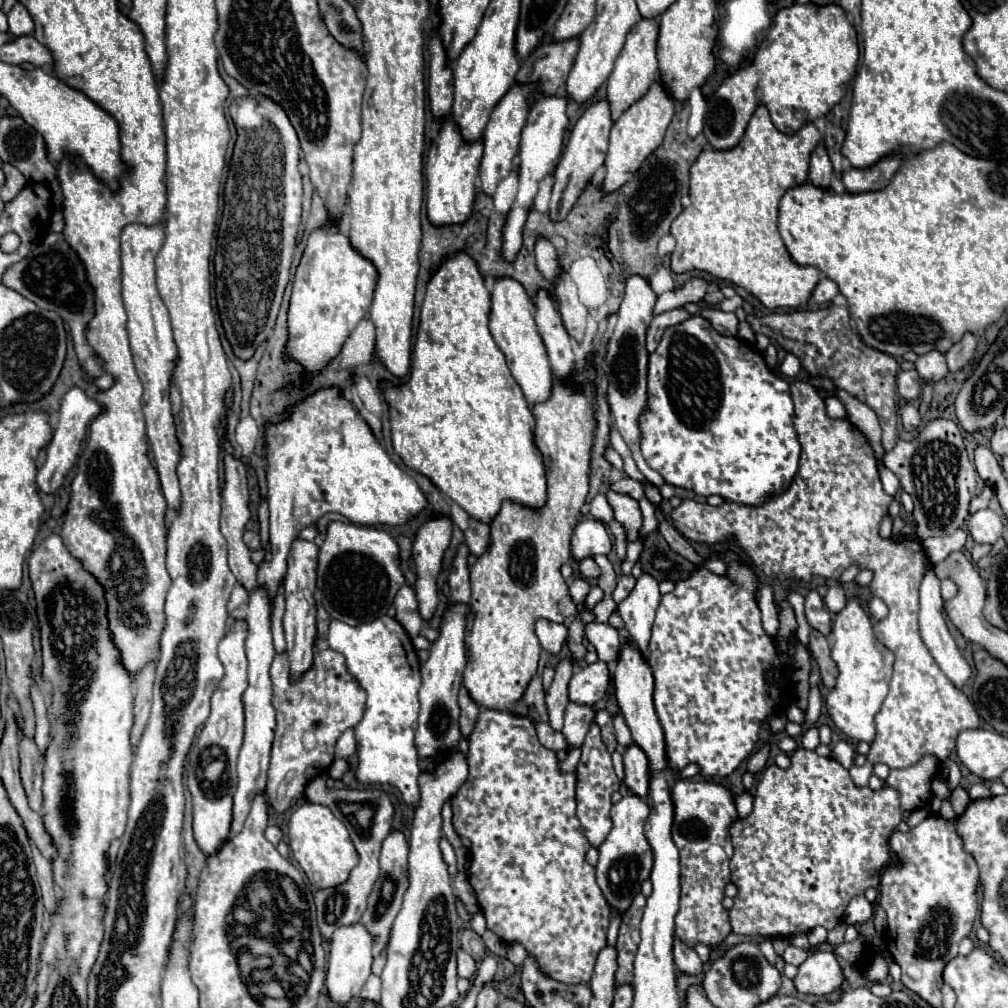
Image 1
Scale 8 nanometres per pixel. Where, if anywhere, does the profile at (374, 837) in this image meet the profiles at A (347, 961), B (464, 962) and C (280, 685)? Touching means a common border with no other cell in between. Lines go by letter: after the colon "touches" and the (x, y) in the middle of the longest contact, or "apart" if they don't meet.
A: touches (342, 926)
B: apart
C: touches (309, 782)

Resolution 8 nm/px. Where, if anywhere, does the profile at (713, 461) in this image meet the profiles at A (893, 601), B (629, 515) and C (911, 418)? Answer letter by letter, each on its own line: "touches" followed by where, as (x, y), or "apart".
A: touches (798, 459)
B: apart
C: apart

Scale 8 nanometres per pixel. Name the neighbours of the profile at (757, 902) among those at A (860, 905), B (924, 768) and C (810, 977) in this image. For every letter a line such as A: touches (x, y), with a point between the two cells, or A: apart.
A: touches (848, 903)
B: touches (898, 798)
C: apart

